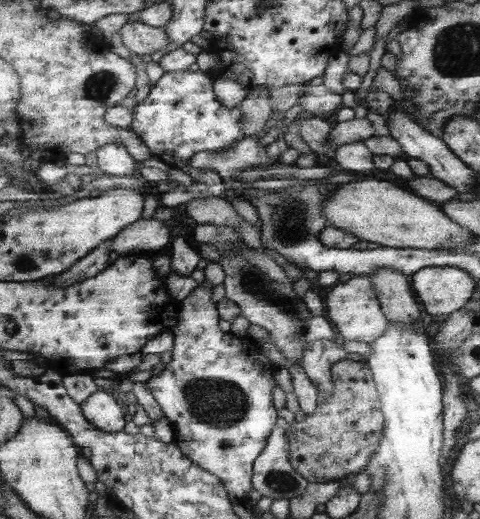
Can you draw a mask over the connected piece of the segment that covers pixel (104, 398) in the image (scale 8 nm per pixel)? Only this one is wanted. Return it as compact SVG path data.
M99 389L91 394L84 402L82 409L97 429L107 432L123 431L129 422L129 415L123 409L123 405L117 403L110 390Z

